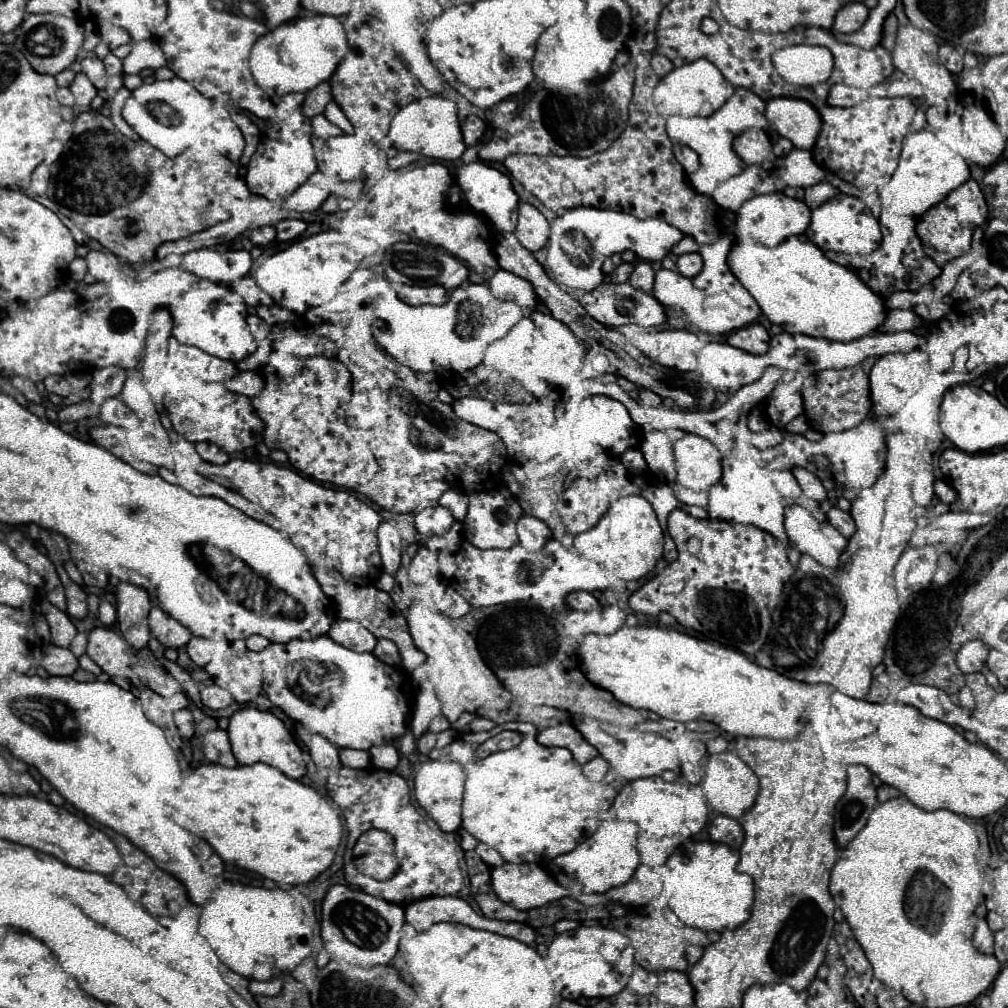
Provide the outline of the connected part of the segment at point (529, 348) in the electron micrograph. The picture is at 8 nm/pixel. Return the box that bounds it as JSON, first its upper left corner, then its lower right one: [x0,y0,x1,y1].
[481,311,585,399]

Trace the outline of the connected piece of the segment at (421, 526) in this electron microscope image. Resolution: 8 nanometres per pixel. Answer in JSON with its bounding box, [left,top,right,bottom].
[415,505,455,537]

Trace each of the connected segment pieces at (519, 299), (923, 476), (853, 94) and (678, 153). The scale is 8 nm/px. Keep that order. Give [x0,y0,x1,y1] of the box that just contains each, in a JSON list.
[[489,269,537,307],[913,471,935,505],[827,85,869,107],[673,143,699,173]]

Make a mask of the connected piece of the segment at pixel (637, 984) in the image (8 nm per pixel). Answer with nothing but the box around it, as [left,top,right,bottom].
[627,965,659,995]

